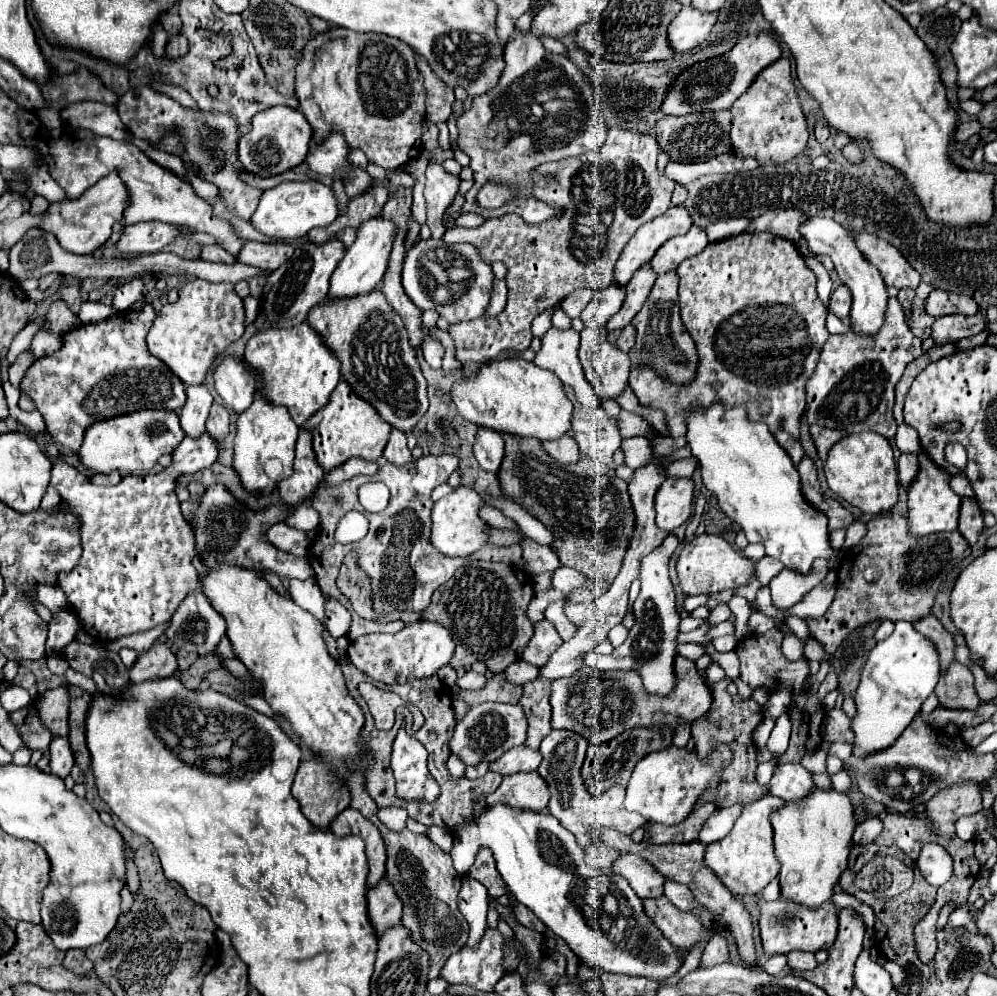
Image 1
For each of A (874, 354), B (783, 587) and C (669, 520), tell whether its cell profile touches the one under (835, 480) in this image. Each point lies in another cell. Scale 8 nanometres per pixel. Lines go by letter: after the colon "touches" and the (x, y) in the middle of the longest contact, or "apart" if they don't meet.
A: touches (871, 431)
B: apart
C: apart

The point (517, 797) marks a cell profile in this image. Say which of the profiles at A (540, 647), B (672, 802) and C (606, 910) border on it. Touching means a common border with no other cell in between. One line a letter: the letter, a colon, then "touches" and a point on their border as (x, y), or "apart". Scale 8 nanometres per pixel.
A: apart
B: apart
C: touches (512, 806)

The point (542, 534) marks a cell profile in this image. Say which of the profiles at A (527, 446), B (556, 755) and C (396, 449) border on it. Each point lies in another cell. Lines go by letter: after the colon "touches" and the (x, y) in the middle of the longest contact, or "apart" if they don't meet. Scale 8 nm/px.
A: touches (533, 516)
B: apart
C: apart

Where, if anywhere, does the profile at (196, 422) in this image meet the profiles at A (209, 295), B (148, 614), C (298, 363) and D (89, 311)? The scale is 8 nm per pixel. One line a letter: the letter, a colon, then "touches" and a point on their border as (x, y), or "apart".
A: touches (194, 384)
B: touches (195, 436)
C: apart
D: apart

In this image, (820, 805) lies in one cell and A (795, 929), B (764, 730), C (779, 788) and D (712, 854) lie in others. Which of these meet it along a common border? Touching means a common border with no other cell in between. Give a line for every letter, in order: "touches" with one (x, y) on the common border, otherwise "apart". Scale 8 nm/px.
A: touches (802, 905)
B: apart
C: touches (803, 799)
D: touches (772, 838)

